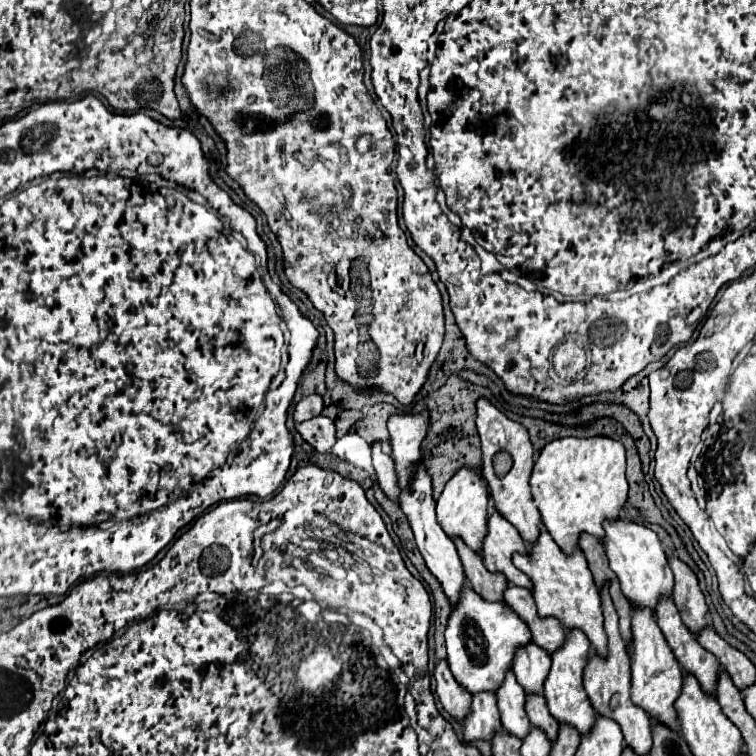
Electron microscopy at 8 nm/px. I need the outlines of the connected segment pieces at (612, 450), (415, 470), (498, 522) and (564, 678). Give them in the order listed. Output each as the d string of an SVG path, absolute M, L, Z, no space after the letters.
M608 437L556 439L540 451L530 485L536 507L542 513L544 527L558 547L566 555L572 555L578 549L582 533L590 533L598 541L604 541L604 521L620 517L628 499L624 445Z
M426 411L418 413L418 415L392 415L388 421L388 431L390 431L390 445L392 445L392 457L396 463L396 475L398 475L398 485L402 489L400 493L400 507L406 513L410 527L414 531L418 549L430 569L430 573L438 579L438 583L442 585L444 595L448 597L452 609L458 605L462 587L466 583L466 575L464 575L464 567L462 561L458 557L456 545L452 543L450 537L444 535L440 523L436 521L436 511L434 511L434 499L432 499L432 483L430 483L430 475L426 471L424 465L420 465L420 443L426 437L428 431L428 419L426 419Z
M496 511L488 521L488 535L484 539L484 565L490 573L502 573L512 585L526 587L530 591L530 579L526 573L518 571L512 563L514 553L526 551L526 543L518 531Z
M566 631L566 641L564 647L560 647L554 655L552 655L552 669L550 675L544 683L544 697L548 703L548 711L550 715L558 721L558 723L566 723L570 727L574 727L580 735L586 735L586 731L590 731L596 723L596 711L590 705L590 699L582 687L582 671L586 667L586 659L590 655L590 641L582 631Z

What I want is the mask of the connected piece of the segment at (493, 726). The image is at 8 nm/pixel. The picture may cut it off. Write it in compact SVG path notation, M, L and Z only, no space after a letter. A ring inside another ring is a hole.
M478 693L472 699L472 713L464 721L464 741L488 741L502 731L496 697L492 693Z

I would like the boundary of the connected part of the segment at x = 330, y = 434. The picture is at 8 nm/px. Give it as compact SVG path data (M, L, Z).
M318 415L312 417L308 421L296 423L296 431L302 435L302 439L306 443L310 443L318 453L328 453L332 449L332 445L336 443L336 427L332 423L332 419Z

